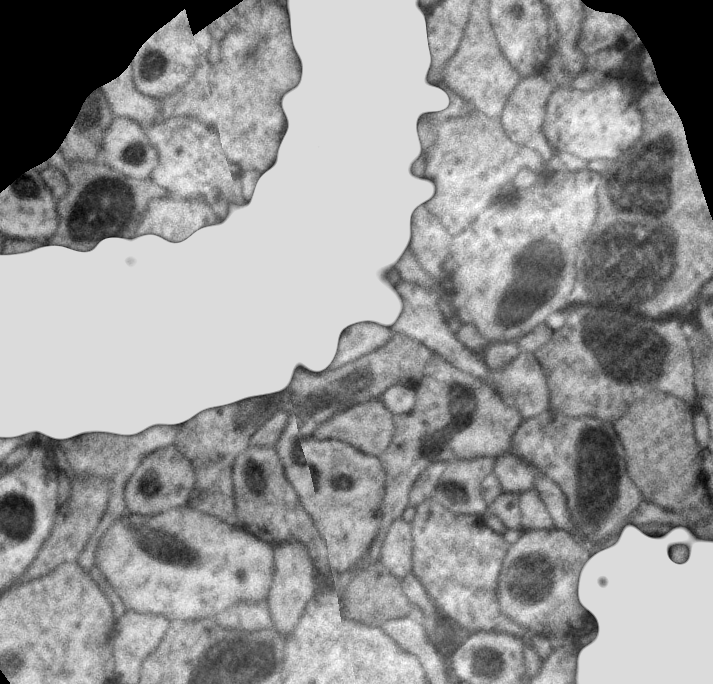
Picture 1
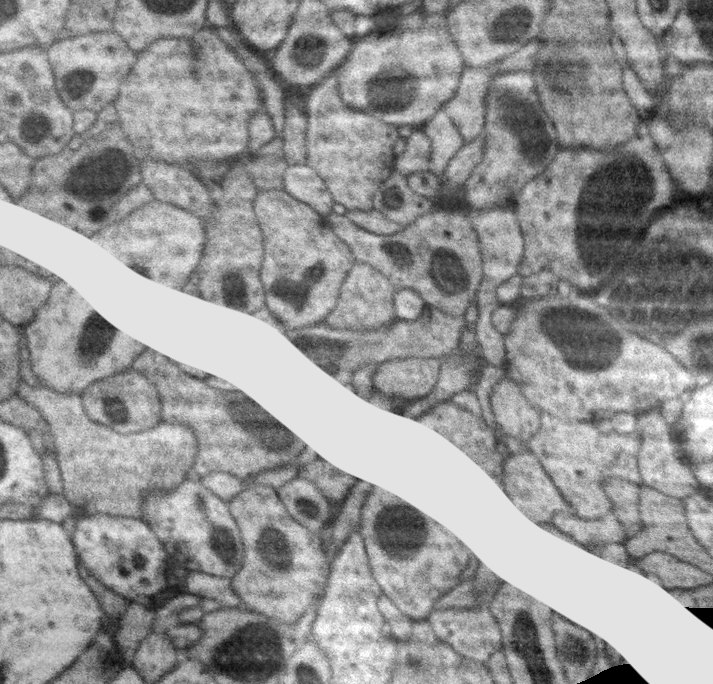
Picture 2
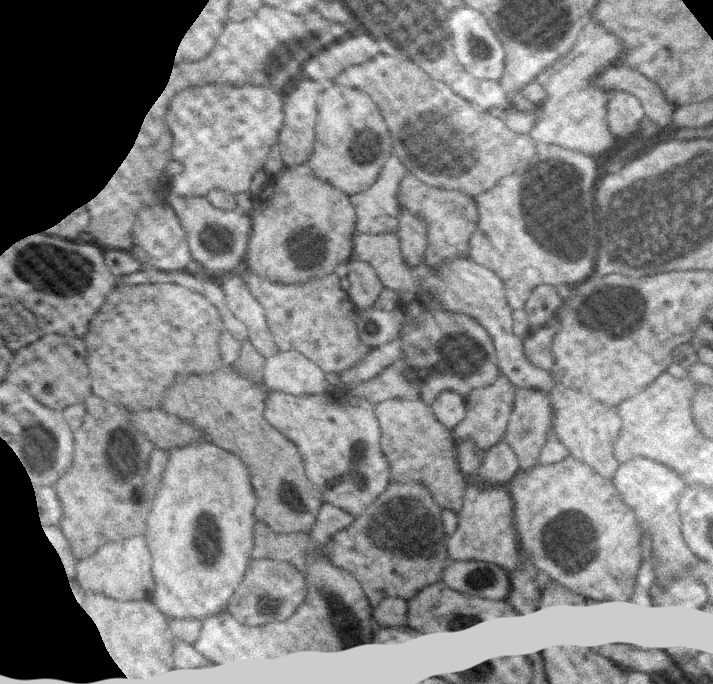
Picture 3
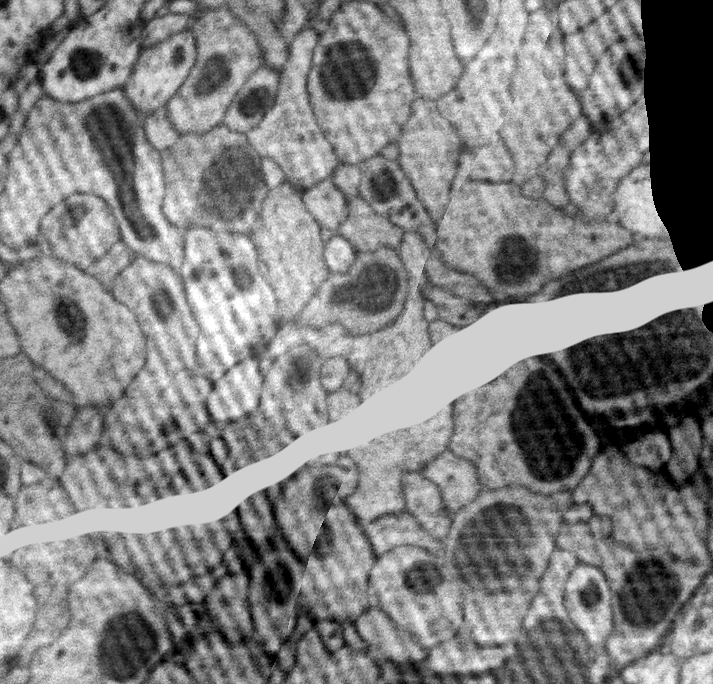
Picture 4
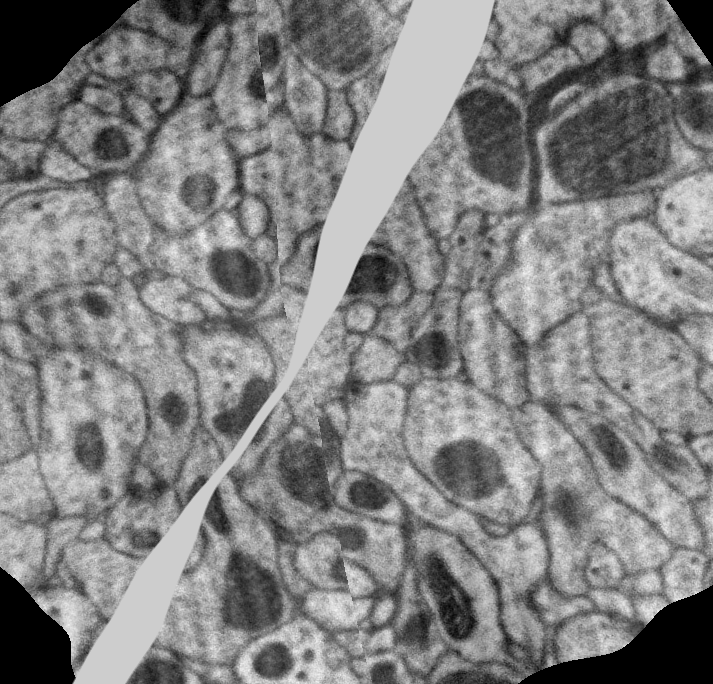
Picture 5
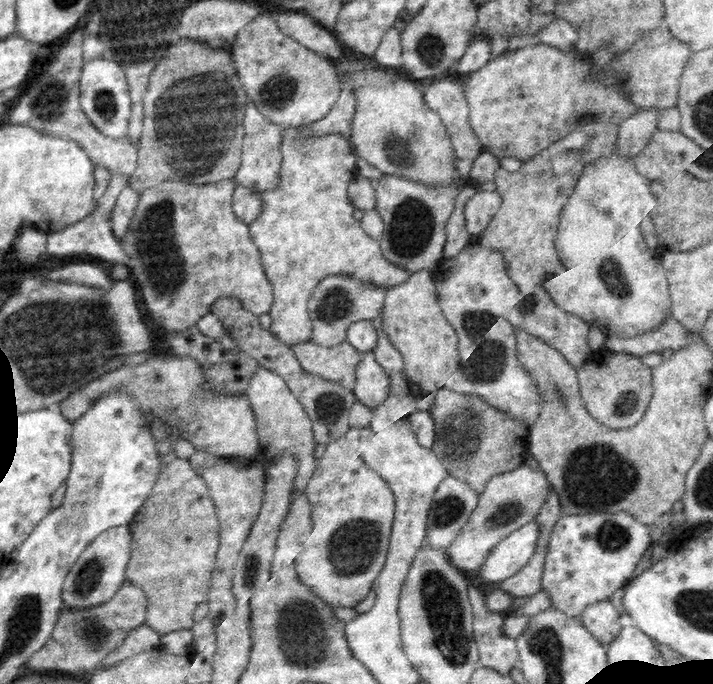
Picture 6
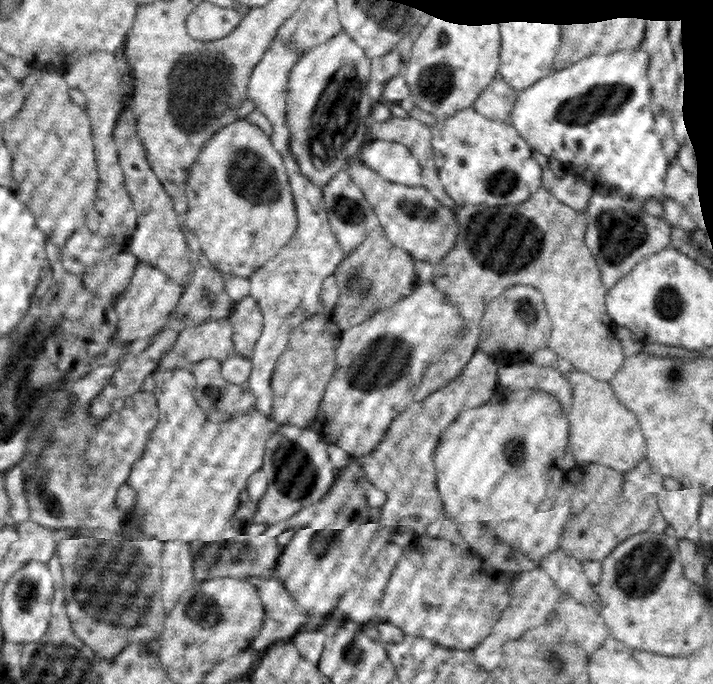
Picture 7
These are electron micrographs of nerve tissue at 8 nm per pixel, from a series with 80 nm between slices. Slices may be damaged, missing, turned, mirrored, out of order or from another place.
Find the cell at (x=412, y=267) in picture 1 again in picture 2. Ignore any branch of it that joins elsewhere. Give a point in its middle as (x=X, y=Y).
(x=573, y=456)

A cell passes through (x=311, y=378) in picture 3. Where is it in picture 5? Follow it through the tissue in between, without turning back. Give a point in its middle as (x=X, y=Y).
(x=165, y=296)

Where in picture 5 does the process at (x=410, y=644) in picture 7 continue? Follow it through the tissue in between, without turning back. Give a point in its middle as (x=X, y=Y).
(x=24, y=154)

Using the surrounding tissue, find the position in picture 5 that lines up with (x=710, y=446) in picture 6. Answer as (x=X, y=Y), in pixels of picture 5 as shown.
(x=94, y=622)

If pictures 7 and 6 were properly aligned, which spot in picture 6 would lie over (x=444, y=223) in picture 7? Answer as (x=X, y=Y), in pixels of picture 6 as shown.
(x=548, y=494)

